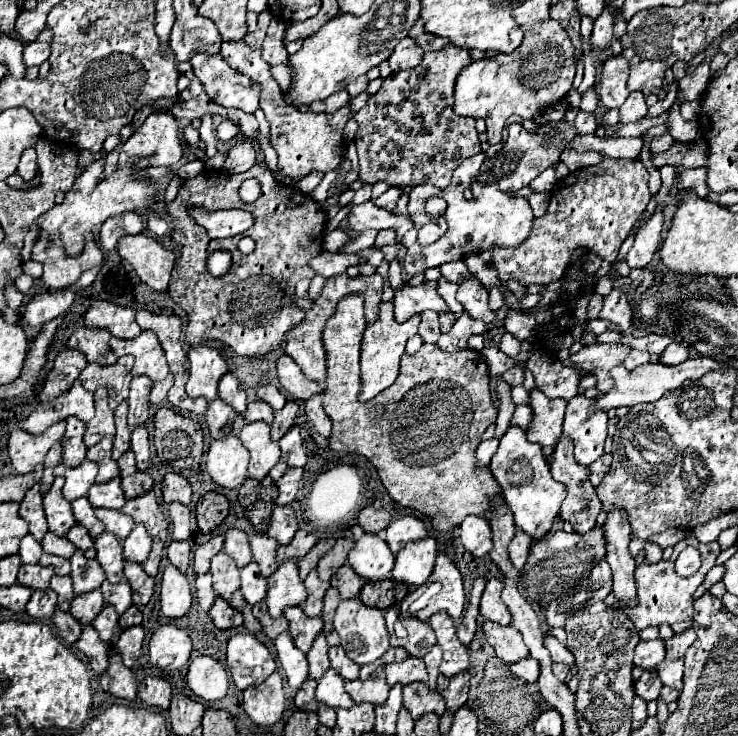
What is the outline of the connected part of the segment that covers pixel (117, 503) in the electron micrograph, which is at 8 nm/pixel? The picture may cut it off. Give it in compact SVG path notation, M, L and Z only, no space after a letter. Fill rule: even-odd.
M115 477L109 483L93 483L89 489L89 501L93 507L107 507L107 509L121 509L125 503L125 495L121 489L121 479Z

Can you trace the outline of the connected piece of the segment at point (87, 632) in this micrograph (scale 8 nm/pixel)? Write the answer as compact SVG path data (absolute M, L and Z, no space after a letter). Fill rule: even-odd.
M83 625L81 637L75 643L75 647L89 659L89 665L95 673L105 673L107 659L109 659L107 645L99 639L99 633L91 625Z

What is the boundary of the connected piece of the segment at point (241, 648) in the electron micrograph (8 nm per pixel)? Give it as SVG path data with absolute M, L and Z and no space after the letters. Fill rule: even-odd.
M237 633L229 639L227 665L237 689L259 685L277 669L269 649L253 633Z

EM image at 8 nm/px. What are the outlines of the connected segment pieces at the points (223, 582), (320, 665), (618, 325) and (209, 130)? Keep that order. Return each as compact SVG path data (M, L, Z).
M223 551L213 555L211 559L211 575L213 575L213 589L225 601L231 599L231 593L239 589L239 567L235 561L225 555Z
M319 633L317 639L313 641L311 651L307 653L309 677L311 677L311 679L321 679L321 677L323 677L323 671L327 671L327 667L329 667L327 649L329 649L329 645L327 645L327 641L325 641L325 635Z
M611 289L611 293L603 297L599 318L610 321L609 330L619 331L619 333L623 333L631 325L631 307L623 291Z
M204 115L201 118L201 126L198 129L200 138L206 144L206 155L212 158L217 153L216 135L212 127L212 115Z

